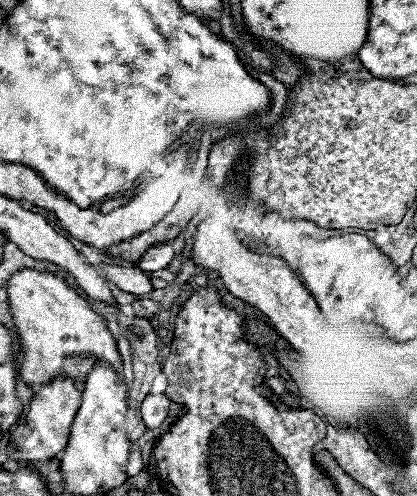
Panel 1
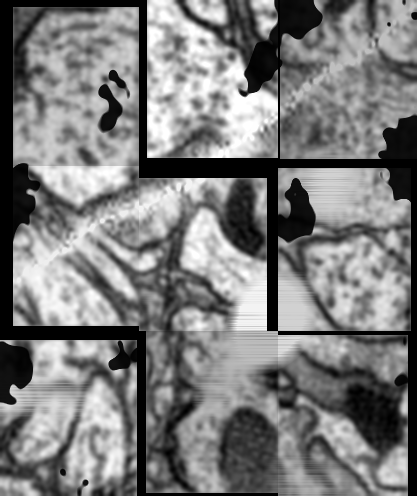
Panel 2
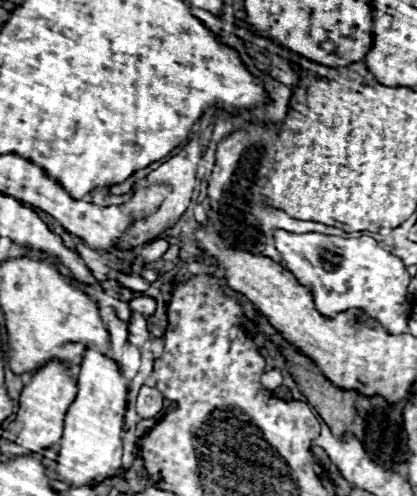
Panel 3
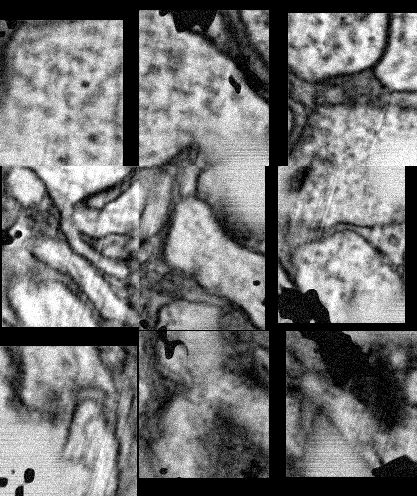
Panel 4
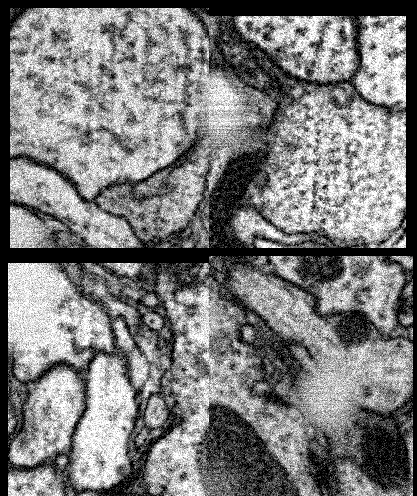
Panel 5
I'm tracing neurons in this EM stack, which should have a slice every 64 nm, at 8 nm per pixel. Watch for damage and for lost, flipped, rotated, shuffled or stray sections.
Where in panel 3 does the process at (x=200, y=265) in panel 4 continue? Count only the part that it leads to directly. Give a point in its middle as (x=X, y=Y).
(x=353, y=350)

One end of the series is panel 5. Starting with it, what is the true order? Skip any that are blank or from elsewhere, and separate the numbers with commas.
5, 3, 1, 2, 4

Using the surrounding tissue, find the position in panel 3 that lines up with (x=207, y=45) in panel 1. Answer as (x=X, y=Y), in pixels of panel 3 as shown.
(x=213, y=50)

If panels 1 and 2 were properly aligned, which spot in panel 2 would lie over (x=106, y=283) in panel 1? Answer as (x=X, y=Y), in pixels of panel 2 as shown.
(x=122, y=265)

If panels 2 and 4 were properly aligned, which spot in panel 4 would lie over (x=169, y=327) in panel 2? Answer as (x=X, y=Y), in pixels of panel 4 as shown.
(x=157, y=321)

